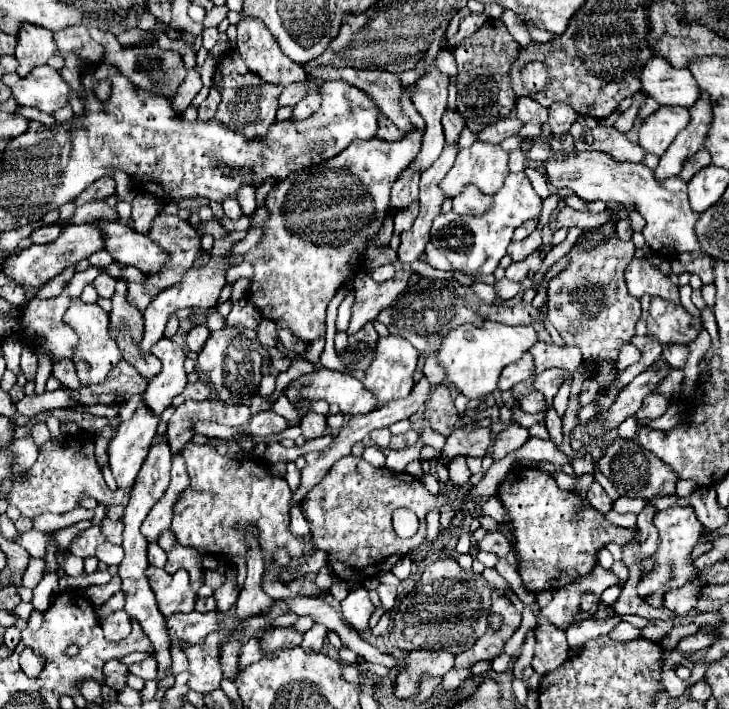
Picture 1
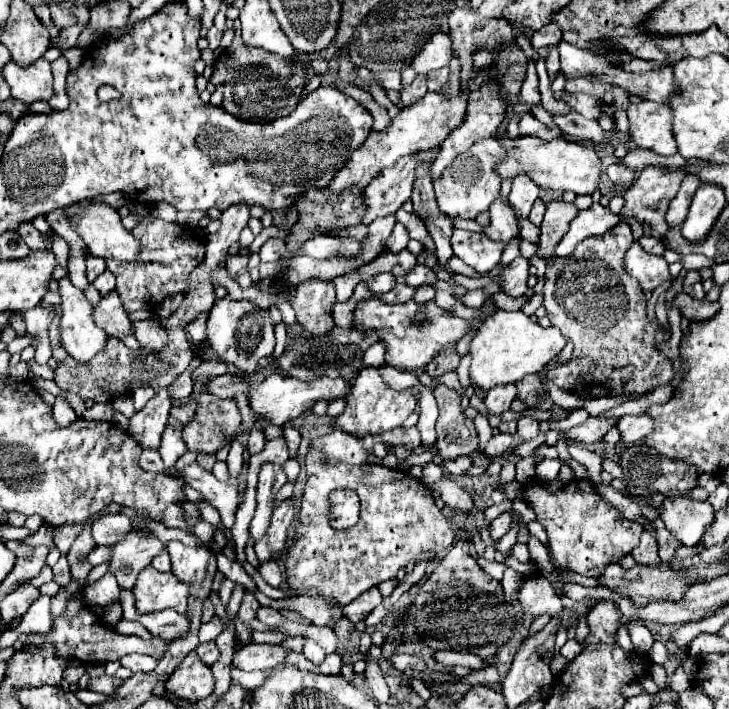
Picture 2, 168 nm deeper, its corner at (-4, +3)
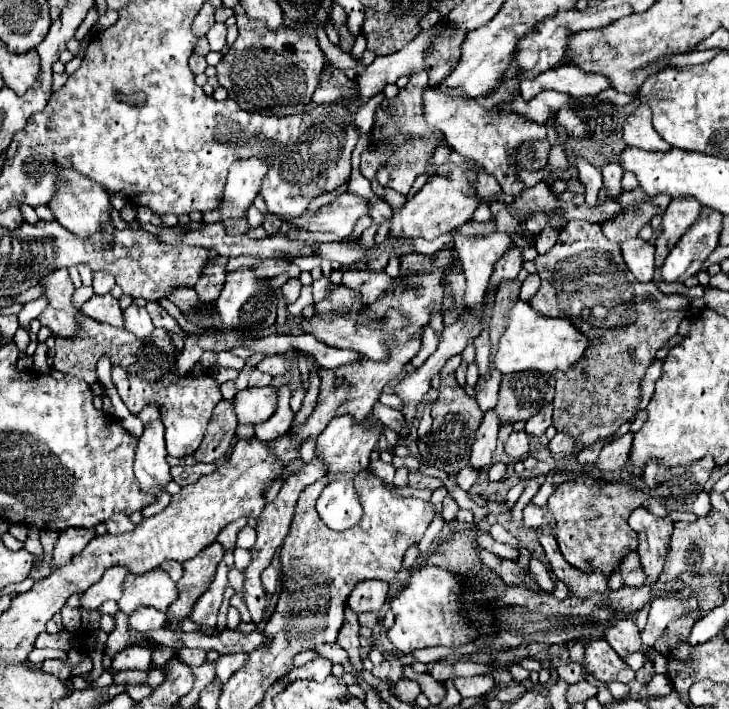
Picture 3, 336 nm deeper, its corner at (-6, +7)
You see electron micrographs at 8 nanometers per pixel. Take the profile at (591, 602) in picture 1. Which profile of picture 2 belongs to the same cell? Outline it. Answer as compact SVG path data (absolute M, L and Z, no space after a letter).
M598 601L588 613L590 633L586 643L614 643L614 633L620 625L620 611L614 601Z

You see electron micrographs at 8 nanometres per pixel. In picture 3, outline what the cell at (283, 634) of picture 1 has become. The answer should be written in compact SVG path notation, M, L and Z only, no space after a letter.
M236 653L236 655L220 655L216 661L216 679L226 683L234 671L238 671L246 663L248 653Z

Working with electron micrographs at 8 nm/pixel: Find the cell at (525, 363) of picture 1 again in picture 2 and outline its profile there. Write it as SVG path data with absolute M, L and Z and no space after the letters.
M504 383L504 385L496 385L490 391L486 391L484 403L488 407L488 413L502 415L510 407L510 403L512 403L514 397L516 397L514 383Z

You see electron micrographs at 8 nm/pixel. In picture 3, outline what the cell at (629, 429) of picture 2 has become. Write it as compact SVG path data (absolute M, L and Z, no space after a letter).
M632 433L622 435L620 439L612 441L610 447L602 447L600 457L596 461L596 467L600 471L622 471L626 467L628 455L630 455L630 445L632 445Z

